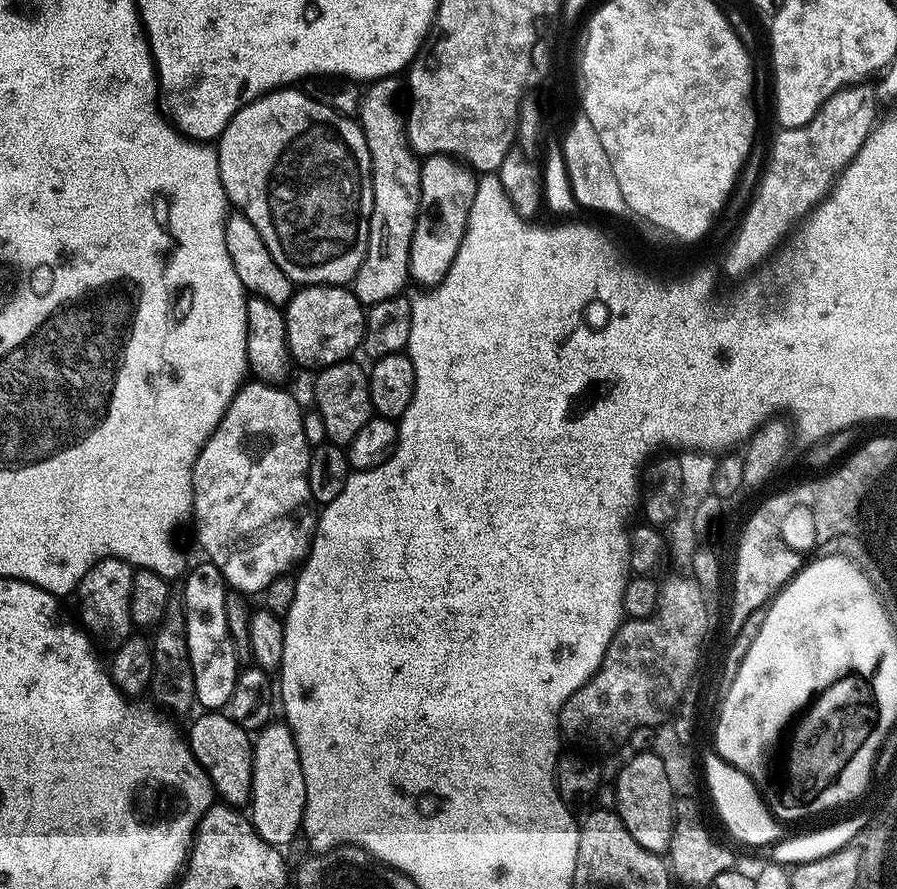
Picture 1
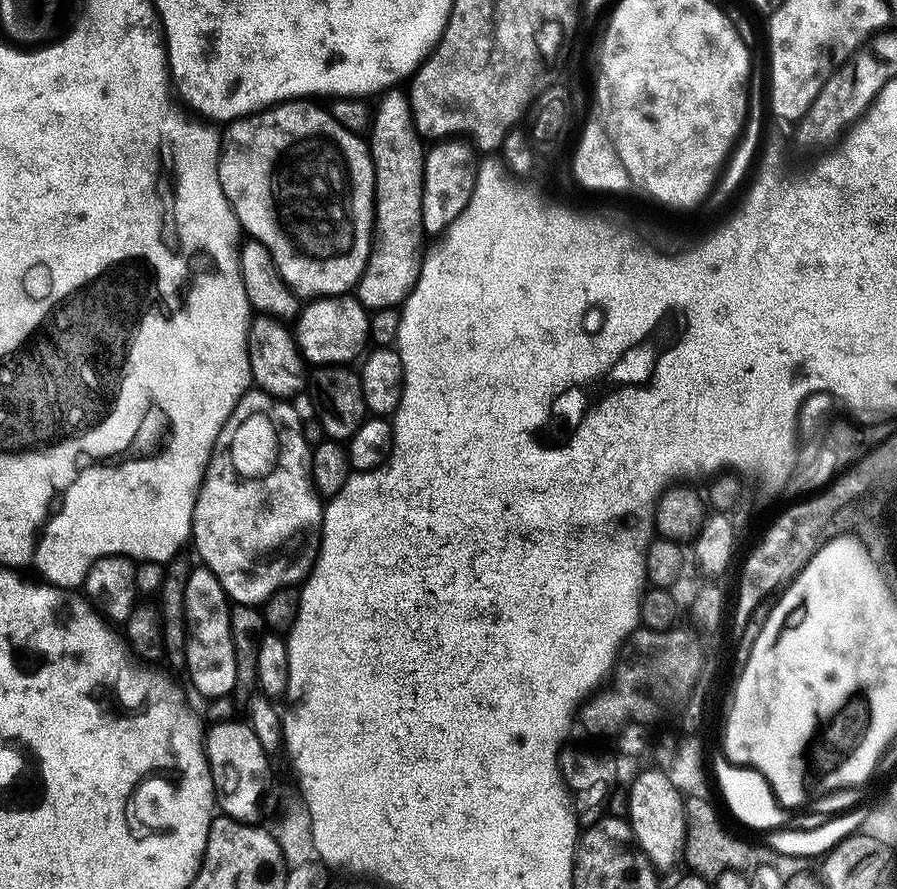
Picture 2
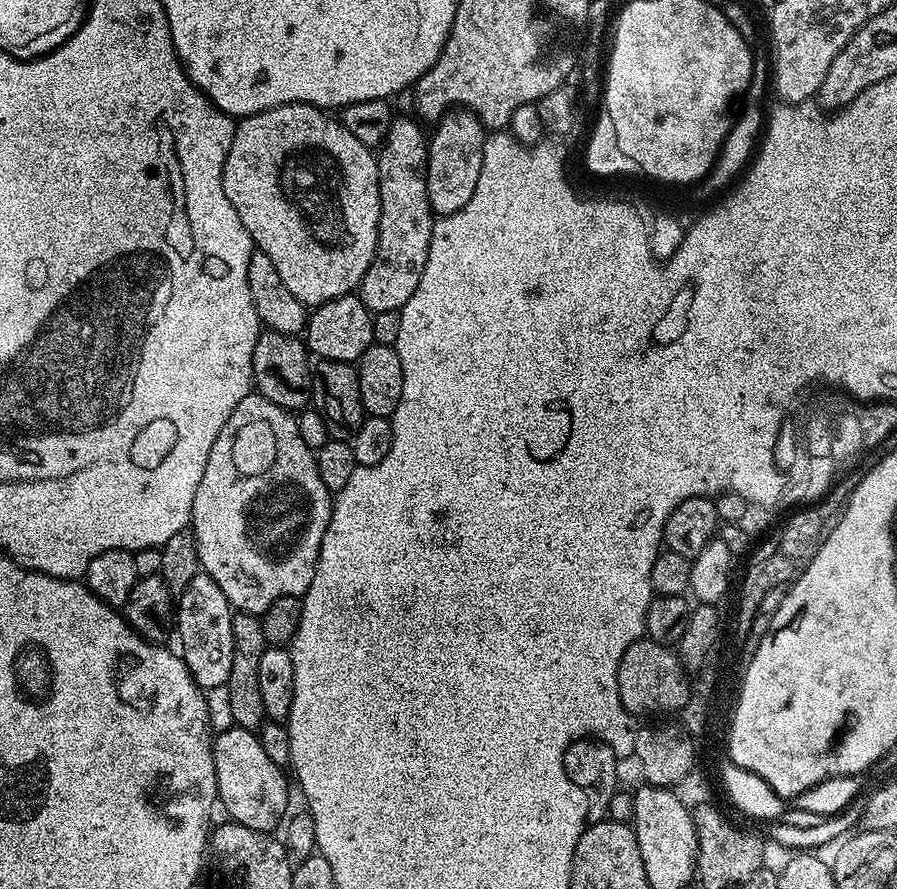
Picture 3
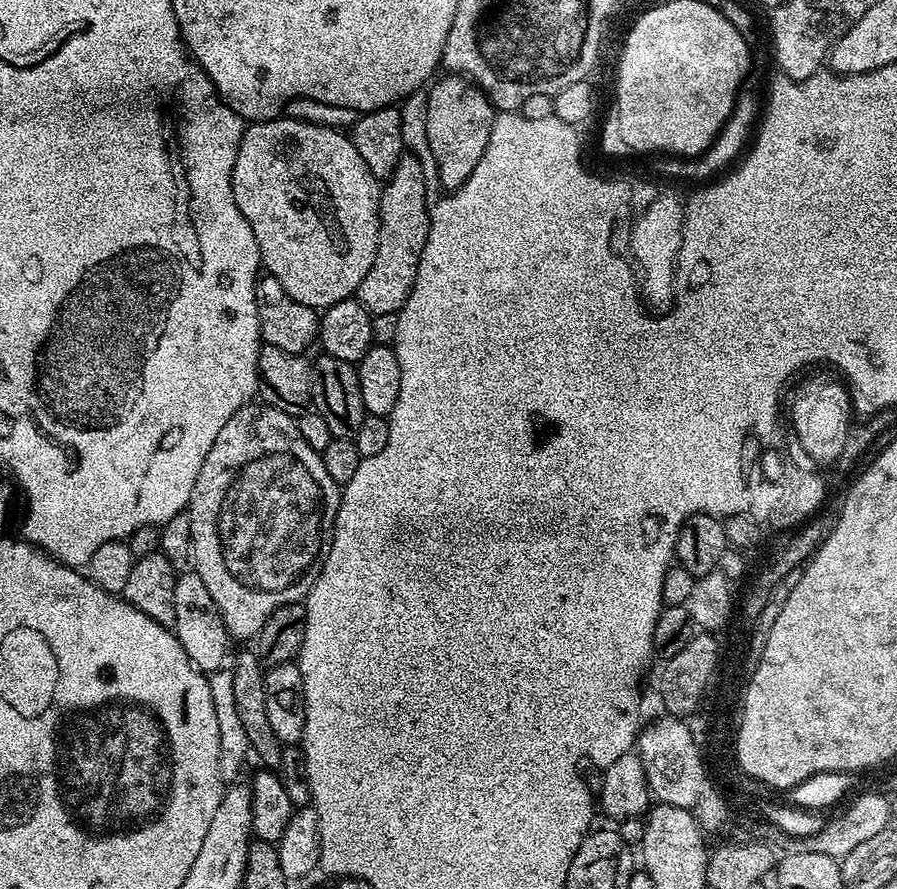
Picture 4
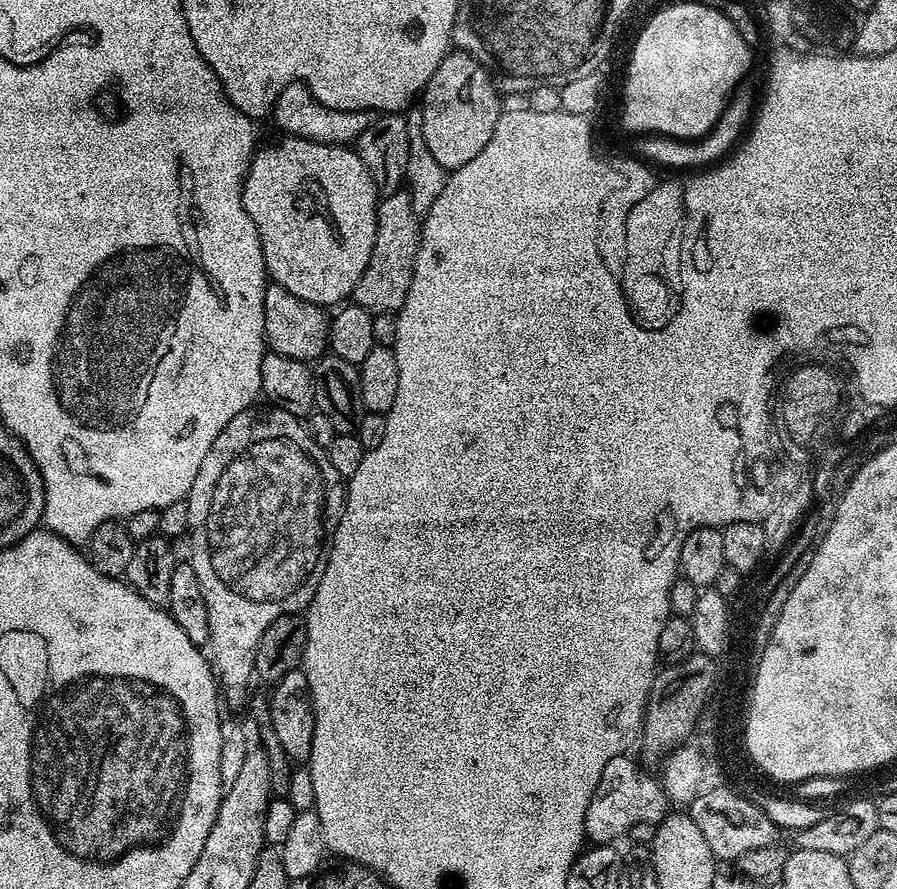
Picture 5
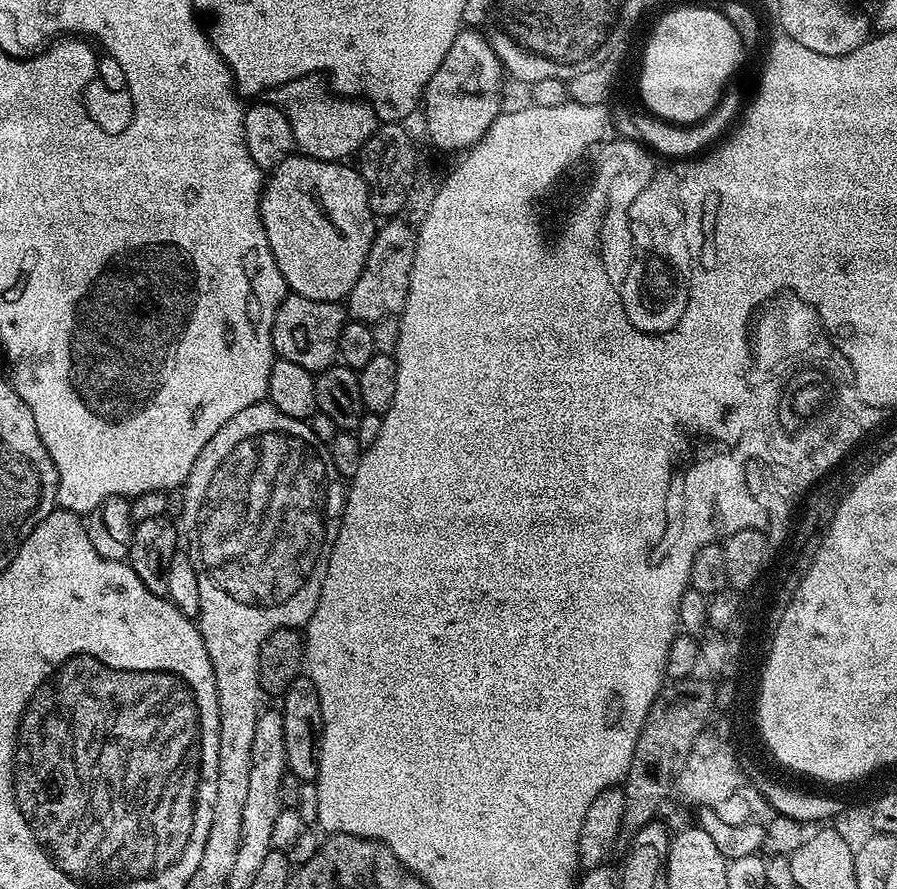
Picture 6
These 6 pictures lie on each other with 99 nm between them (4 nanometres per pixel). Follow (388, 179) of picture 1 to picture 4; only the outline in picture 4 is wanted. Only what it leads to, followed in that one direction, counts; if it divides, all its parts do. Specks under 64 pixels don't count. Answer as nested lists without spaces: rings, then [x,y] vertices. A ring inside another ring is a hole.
[[[405,154],[398,166],[394,166],[394,174],[389,180],[383,181],[380,189],[378,250],[374,254],[374,266],[370,266],[355,294],[355,299],[372,316],[399,313],[400,307],[406,302],[418,274],[420,255],[426,246],[429,204],[424,168],[418,157]]]

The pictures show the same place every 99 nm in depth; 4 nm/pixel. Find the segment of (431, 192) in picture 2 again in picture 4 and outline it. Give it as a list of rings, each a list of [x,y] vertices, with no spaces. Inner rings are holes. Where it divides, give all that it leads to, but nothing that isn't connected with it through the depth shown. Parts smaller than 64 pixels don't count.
[[[448,74],[445,77],[431,85],[432,93],[424,108],[424,136],[428,139],[428,152],[436,163],[436,176],[441,186],[444,190],[455,190],[474,174],[474,166],[478,166],[486,142],[490,142],[494,109],[487,94],[463,75]]]

